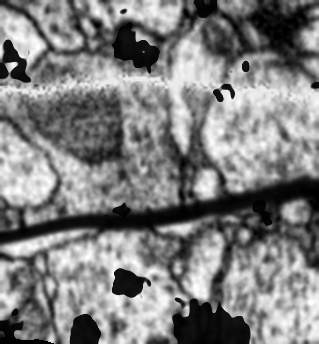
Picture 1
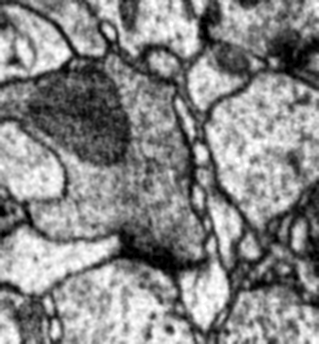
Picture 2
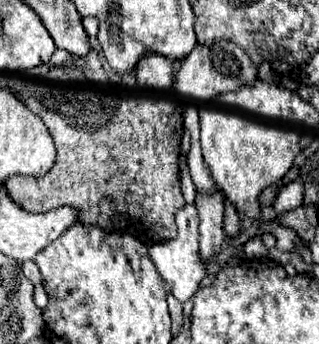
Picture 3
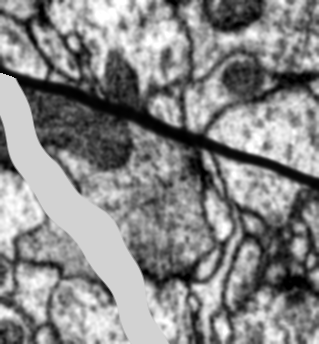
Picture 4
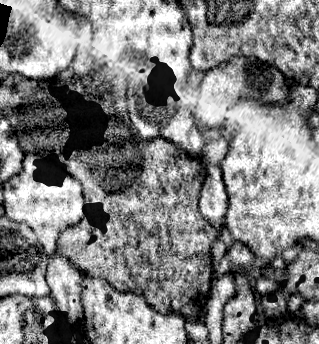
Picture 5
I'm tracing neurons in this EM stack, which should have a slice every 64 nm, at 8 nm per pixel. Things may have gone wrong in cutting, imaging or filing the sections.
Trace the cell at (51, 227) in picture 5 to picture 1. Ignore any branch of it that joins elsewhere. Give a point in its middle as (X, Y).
(22, 175)

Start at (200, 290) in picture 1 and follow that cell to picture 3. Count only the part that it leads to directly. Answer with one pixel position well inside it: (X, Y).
(177, 263)

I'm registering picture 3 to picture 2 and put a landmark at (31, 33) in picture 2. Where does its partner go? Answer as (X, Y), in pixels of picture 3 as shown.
(16, 24)

